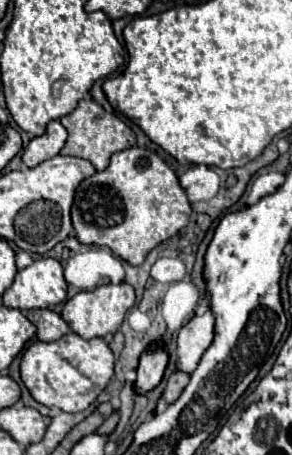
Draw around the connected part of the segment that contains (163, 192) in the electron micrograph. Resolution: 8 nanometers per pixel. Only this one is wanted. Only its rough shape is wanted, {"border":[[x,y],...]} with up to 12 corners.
{"border":[[154,151],[78,185],[80,243],[142,265],[192,207]]}

